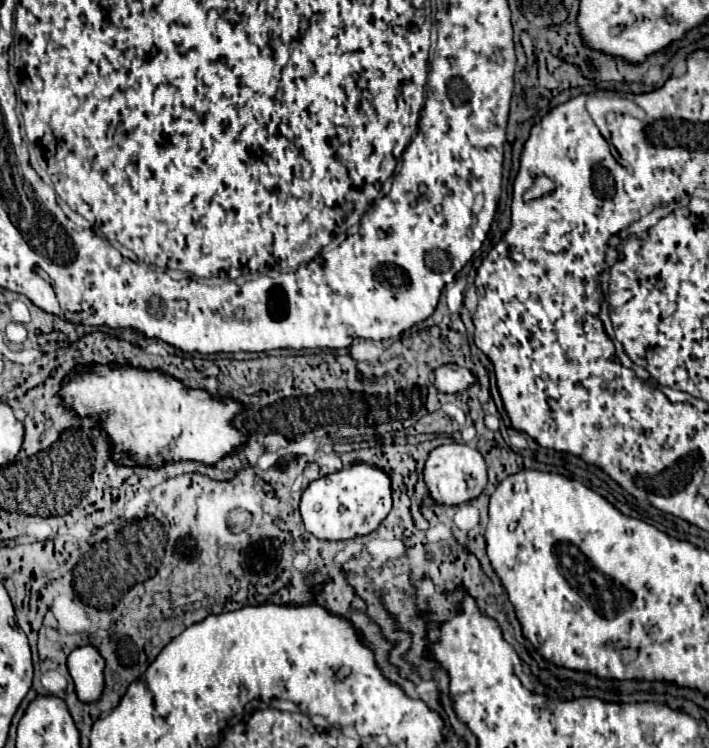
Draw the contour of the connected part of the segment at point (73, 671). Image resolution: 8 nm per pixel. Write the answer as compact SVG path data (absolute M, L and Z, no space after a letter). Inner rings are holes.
M93 645L77 647L67 657L69 675L81 703L97 703L105 689L105 659Z

